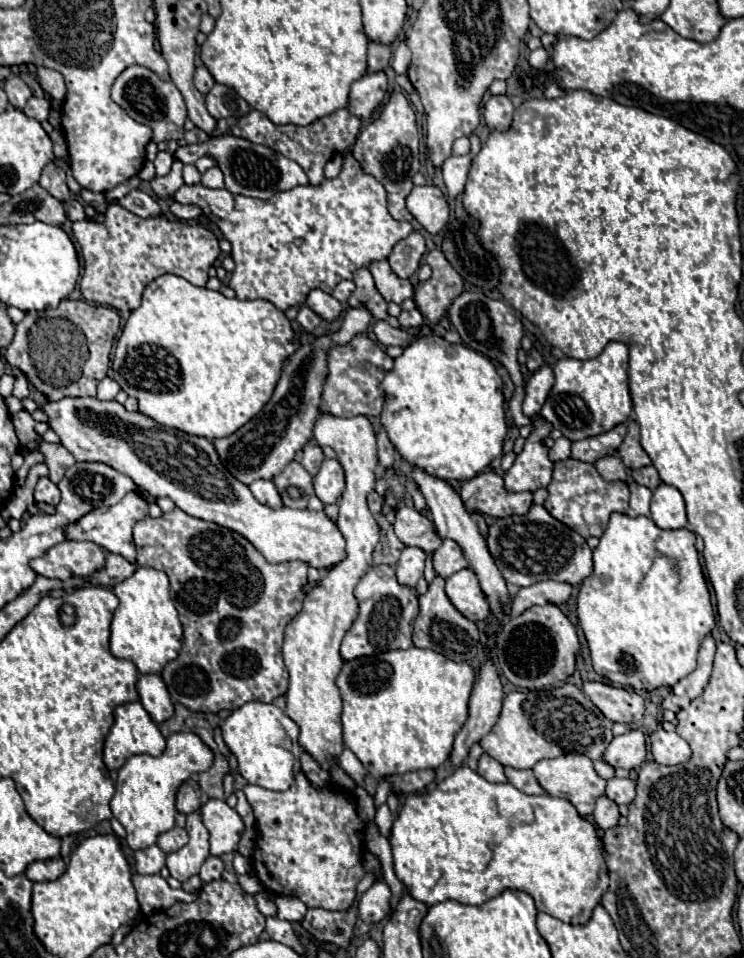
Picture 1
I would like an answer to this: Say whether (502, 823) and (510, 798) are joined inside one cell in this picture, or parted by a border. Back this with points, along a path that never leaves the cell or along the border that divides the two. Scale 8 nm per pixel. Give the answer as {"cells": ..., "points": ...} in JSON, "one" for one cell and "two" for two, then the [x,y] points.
{"cells":"one","points":[[511,808]]}

